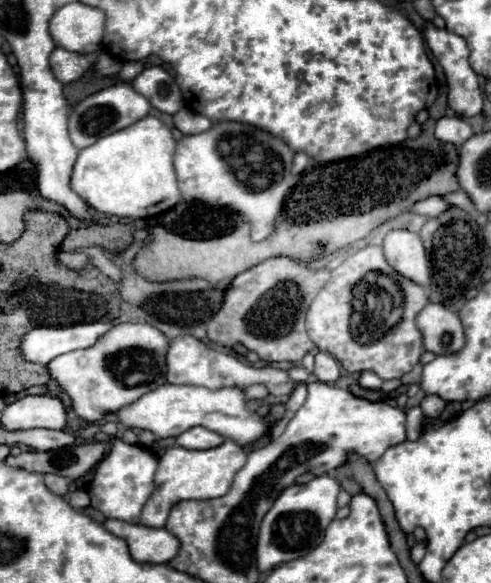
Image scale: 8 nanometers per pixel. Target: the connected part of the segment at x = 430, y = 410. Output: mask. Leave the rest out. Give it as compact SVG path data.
M426 395L420 407L422 407L422 411L424 411L426 417L440 417L440 413L446 407L446 401L440 399L440 397L436 397L436 395Z

